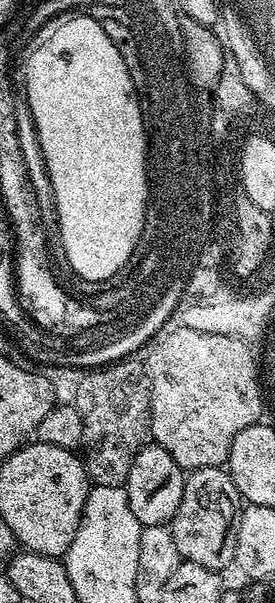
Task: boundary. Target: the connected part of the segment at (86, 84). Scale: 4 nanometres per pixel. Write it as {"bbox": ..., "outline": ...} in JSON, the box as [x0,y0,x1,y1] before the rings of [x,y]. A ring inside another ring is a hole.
{"bbox":[23,19,144,284],"outline":[[[73,19],[67,21],[64,25],[55,25],[55,29],[51,29],[51,33],[47,33],[47,37],[43,37],[43,45],[39,45],[39,50],[35,53],[28,53],[25,58],[25,91],[23,87],[24,98],[29,100],[29,111],[33,115],[33,123],[37,126],[37,140],[41,142],[41,155],[49,158],[49,167],[53,167],[53,183],[57,183],[57,200],[61,203],[61,227],[65,230],[65,247],[69,260],[73,262],[73,267],[77,267],[79,272],[79,279],[86,284],[90,283],[92,279],[96,281],[102,280],[102,276],[109,275],[110,271],[116,271],[117,267],[121,265],[129,249],[137,238],[137,230],[141,227],[141,206],[144,199],[144,179],[142,179],[142,166],[141,166],[141,151],[142,151],[142,135],[140,130],[140,120],[138,119],[137,103],[134,100],[134,90],[131,89],[131,82],[129,82],[129,74],[127,74],[127,65],[124,61],[117,59],[117,52],[113,47],[109,47],[109,41],[105,39],[105,35],[101,35],[101,31],[97,31],[97,27],[93,27],[93,23],[85,19]]]}

